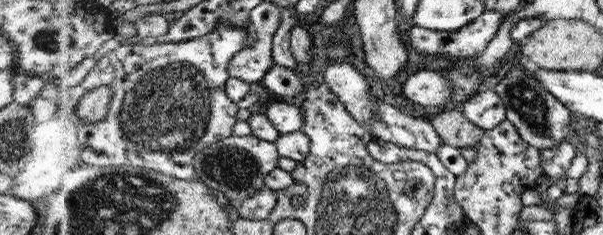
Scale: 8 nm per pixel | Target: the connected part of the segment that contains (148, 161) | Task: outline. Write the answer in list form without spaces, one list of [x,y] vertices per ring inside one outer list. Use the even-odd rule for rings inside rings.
[[[222,23],[213,33],[185,41],[183,43],[121,45],[105,56],[98,66],[89,74],[82,85],[71,89],[61,89],[61,93],[70,93],[69,107],[75,110],[78,103],[88,93],[102,86],[113,86],[114,95],[108,116],[99,123],[92,124],[78,119],[82,139],[82,163],[94,166],[137,166],[145,169],[157,169],[169,173],[163,163],[177,163],[181,175],[173,177],[189,177],[198,179],[195,152],[200,147],[209,147],[223,141],[235,133],[235,125],[239,123],[240,108],[227,93],[228,82],[232,79],[230,67],[234,57],[256,41],[251,27],[239,29],[236,25]]]

